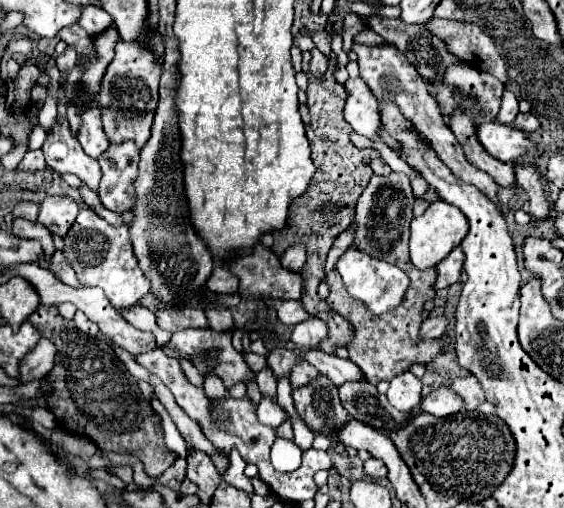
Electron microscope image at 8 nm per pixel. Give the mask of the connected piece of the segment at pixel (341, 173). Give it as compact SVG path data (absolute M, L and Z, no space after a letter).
M303 51L303 69L307 69L307 75L309 75L307 107L309 107L309 115L311 115L311 123L307 125L307 139L311 143L311 159L313 159L317 171L311 179L309 191L303 197L295 199L291 205L289 227L273 233L273 237L275 237L273 251L281 257L283 251L287 251L287 247L293 247L293 243L303 243L307 247L307 263L303 265L303 271L299 271L299 275L303 279L301 303L309 315L319 317L327 323L329 335L321 341L319 347L325 353L333 353L335 347L345 347L347 341L353 337L351 323L327 307L325 299L321 299L317 295L317 287L325 277L327 253L329 253L333 241L339 237L339 233L343 233L351 225L353 215L355 215L355 203L357 203L359 195L363 193L363 189L367 187L369 177L373 175L373 171L363 163L363 159L379 157L379 153L373 149L357 149L349 141L349 133L353 129L343 117L343 105L347 99L345 87L335 81L333 69L327 69L321 77L315 77L309 71L309 61L311 61L311 53Z

